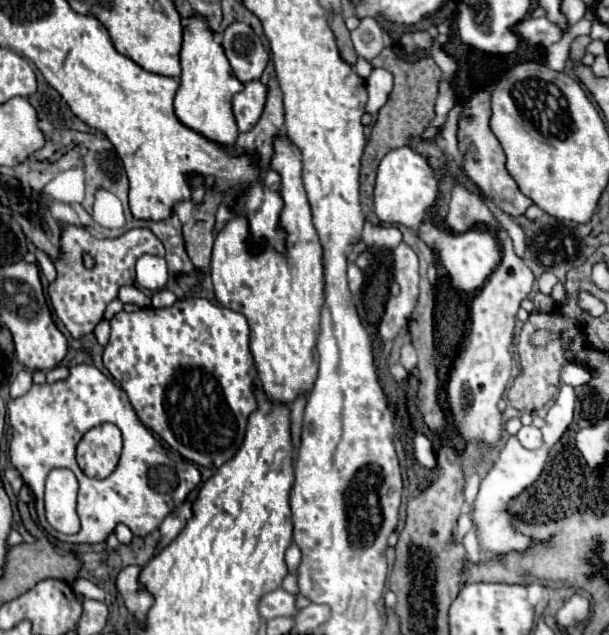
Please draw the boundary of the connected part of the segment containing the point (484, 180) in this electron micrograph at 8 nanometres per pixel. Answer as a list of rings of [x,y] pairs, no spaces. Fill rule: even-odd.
[[[489,89],[475,91],[463,103],[463,111],[459,115],[457,141],[459,141],[459,151],[463,153],[463,173],[467,175],[467,179],[471,183],[479,185],[483,195],[487,199],[491,199],[493,203],[497,203],[497,207],[501,211],[505,211],[511,217],[521,217],[525,213],[525,209],[533,201],[519,191],[517,183],[507,173],[507,169],[505,169],[505,153],[503,153],[503,147],[501,147],[499,139],[493,135],[493,131],[489,127],[489,119],[491,119],[491,91]]]

